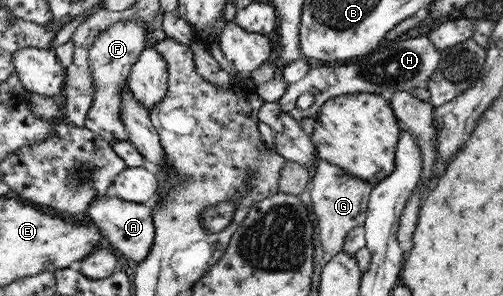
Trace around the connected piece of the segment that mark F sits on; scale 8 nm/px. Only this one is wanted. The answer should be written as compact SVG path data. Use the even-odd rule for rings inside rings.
M146 21L114 22L96 38L95 46L90 50L90 66L95 76L97 90L93 107L88 112L84 126L110 143L128 140L128 131L122 122L120 89L124 87L124 82L127 82L130 69L138 60L138 55L146 49L148 34L150 27Z

